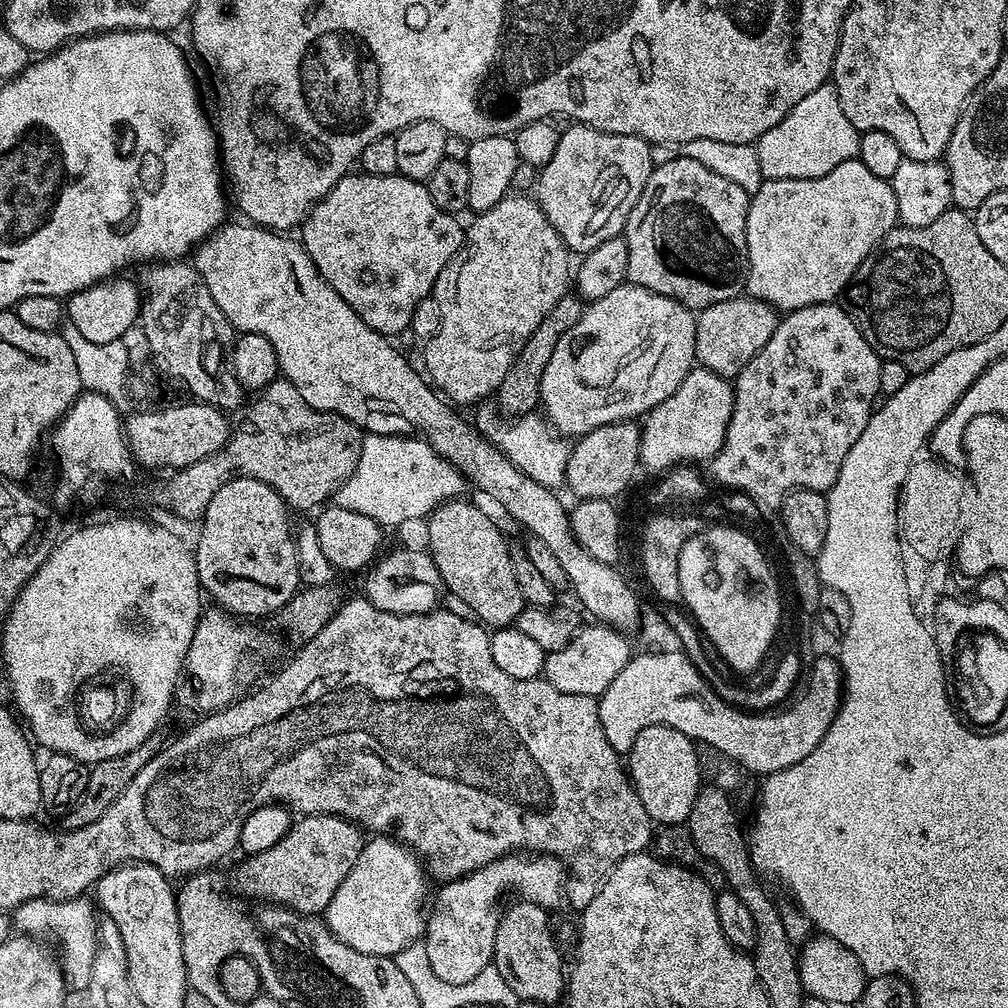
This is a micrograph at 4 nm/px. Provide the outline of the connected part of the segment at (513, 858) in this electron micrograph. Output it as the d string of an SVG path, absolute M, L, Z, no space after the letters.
M513 854L498 858L478 870L474 870L466 877L441 883L439 887L440 893L436 896L436 909L433 910L432 916L430 912L426 920L426 947L430 966L435 970L438 978L442 978L442 982L461 984L470 982L470 978L474 978L481 970L492 964L494 934L498 934L498 924L502 915L500 899L503 896L512 895L512 898L529 900L543 908L555 910L559 906L560 900L562 904L566 896L566 869L554 856Z

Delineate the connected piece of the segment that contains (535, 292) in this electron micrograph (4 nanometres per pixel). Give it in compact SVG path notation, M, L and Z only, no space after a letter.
M509 194L490 210L479 213L472 225L467 225L464 244L456 257L438 274L432 288L431 299L440 307L440 329L424 348L424 368L427 379L453 405L476 404L493 395L502 378L514 366L518 350L526 346L526 338L538 330L538 322L554 310L556 303L570 288L568 247L562 242L558 230L550 226L550 218L541 210L531 195Z

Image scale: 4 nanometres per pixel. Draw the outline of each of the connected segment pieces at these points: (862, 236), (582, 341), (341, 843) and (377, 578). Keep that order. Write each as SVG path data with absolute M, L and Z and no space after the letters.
M858 158L842 162L842 166L830 170L830 174L826 174L817 180L765 180L756 192L751 193L748 201L748 217L746 218L746 242L748 243L747 295L751 296L753 300L766 302L769 306L784 314L815 304L831 304L852 281L852 276L858 270L858 266L862 266L862 262L875 250L882 237L891 228L897 227L897 224L896 199L891 183L878 178L878 174L870 174L870 170L866 170L866 166L862 166L862 162Z
M625 282L618 290L610 290L610 294L591 301L582 318L562 334L542 374L539 407L559 435L579 438L598 426L647 416L654 406L666 402L666 398L682 386L686 374L695 364L696 316L693 309L674 298Z
M301 815L288 829L288 833L270 850L254 852L243 857L244 861L236 868L236 888L241 897L257 896L255 899L260 902L271 902L282 904L285 908L292 908L301 914L322 914L330 906L330 898L342 886L346 874L358 862L358 854L362 854L366 836L360 825L352 823L351 820L344 820L341 816L306 816Z
M400 548L389 556L381 555L367 569L368 577L364 580L363 599L378 606L378 610L386 610L390 614L405 616L419 612L431 612L437 607L442 593L440 575L434 566L432 557L427 551L416 548Z

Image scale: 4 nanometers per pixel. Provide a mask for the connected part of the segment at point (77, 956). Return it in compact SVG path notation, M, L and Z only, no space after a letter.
M87 895L76 896L72 900L27 900L14 912L14 924L23 935L29 938L45 938L56 940L60 947L58 951L58 963L61 972L64 973L64 983L69 989L72 988L80 994L87 993L90 986L90 969L94 966L94 954L96 953L96 942L98 939L98 908Z

